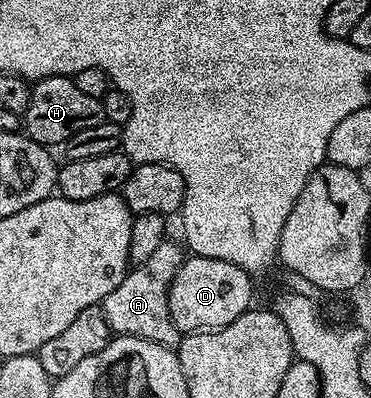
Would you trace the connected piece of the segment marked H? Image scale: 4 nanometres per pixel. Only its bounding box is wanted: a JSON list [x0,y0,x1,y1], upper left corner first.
[22,77,104,147]

